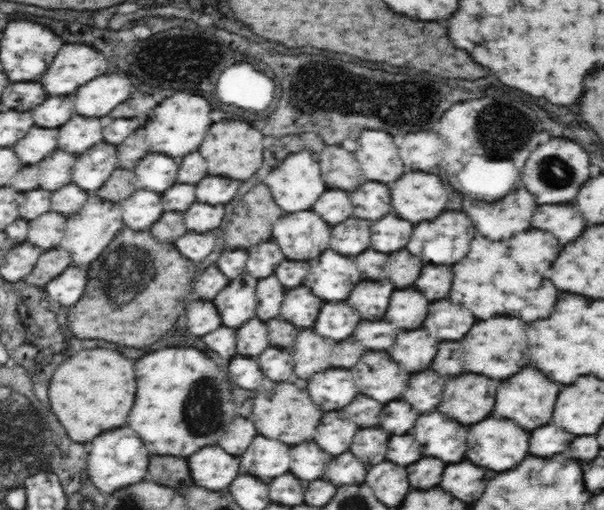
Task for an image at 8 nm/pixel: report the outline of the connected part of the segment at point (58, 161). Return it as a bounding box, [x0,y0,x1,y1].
[41,150,75,190]

